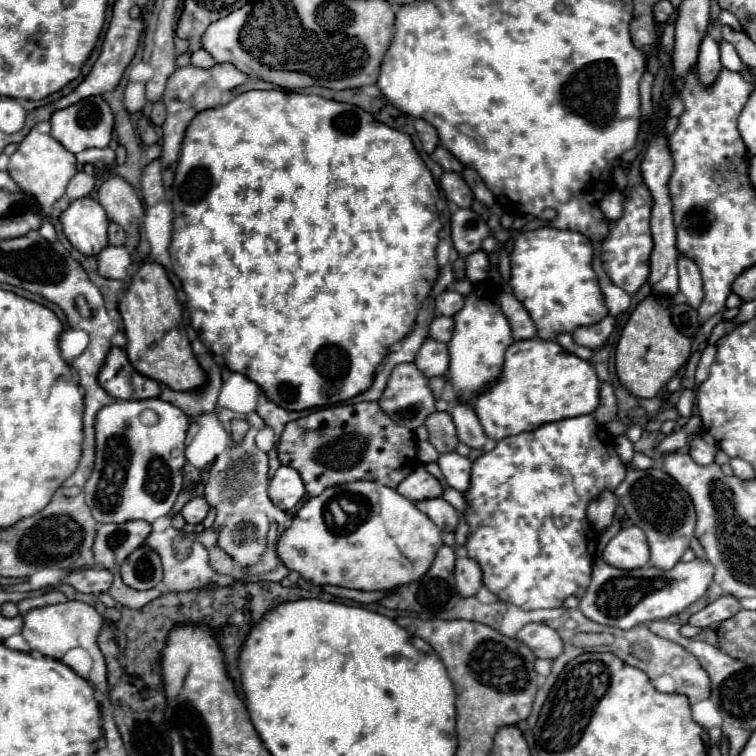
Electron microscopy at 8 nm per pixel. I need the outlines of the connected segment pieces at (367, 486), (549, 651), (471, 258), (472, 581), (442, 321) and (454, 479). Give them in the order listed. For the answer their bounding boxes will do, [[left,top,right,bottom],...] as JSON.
[[277,481,441,591],[515,623,563,661],[465,249,489,285],[455,557,483,597],[429,317,453,343],[437,451,471,493]]

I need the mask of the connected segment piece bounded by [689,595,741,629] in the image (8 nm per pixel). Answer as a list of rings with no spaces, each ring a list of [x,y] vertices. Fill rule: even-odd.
[[[723,595],[717,601],[709,603],[705,609],[701,609],[699,613],[691,615],[689,617],[689,625],[703,629],[703,627],[709,627],[713,623],[721,623],[721,621],[733,617],[739,609],[741,607],[739,607],[737,599],[731,599],[731,595]]]

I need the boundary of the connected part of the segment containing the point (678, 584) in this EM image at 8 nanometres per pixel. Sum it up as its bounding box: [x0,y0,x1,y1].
[579,559,713,629]

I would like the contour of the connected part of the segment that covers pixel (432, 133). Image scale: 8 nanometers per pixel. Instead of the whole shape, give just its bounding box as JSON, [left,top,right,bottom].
[415,119,439,155]

